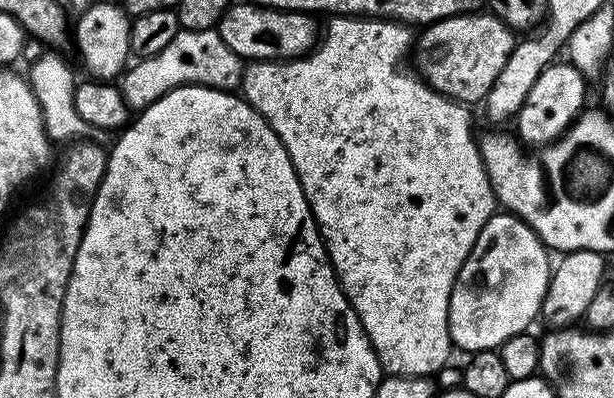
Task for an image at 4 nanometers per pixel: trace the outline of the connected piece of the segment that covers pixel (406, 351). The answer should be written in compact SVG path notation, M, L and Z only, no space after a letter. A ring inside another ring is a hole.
M332 17L323 30L317 45L303 57L292 58L291 61L252 61L243 74L242 97L265 119L273 128L273 132L281 140L285 152L289 152L289 160L297 172L298 182L305 192L305 200L311 205L311 215L319 226L319 234L323 238L323 246L331 258L331 266L339 277L339 286L343 294L351 301L351 307L361 320L363 330L371 340L371 347L379 365L388 375L400 378L426 378L435 373L447 362L453 353L453 345L447 327L447 309L450 304L450 293L453 292L454 281L458 270L470 257L478 236L489 219L496 213L497 199L495 190L488 178L483 158L480 156L476 135L473 136L471 118L467 115L466 105L454 102L432 90L422 78L411 74L405 67L399 66L403 57L413 50L413 32L410 25L400 21L380 20L378 17ZM319 162L335 162L335 175L331 182L335 186L327 186L325 179L319 175Z

